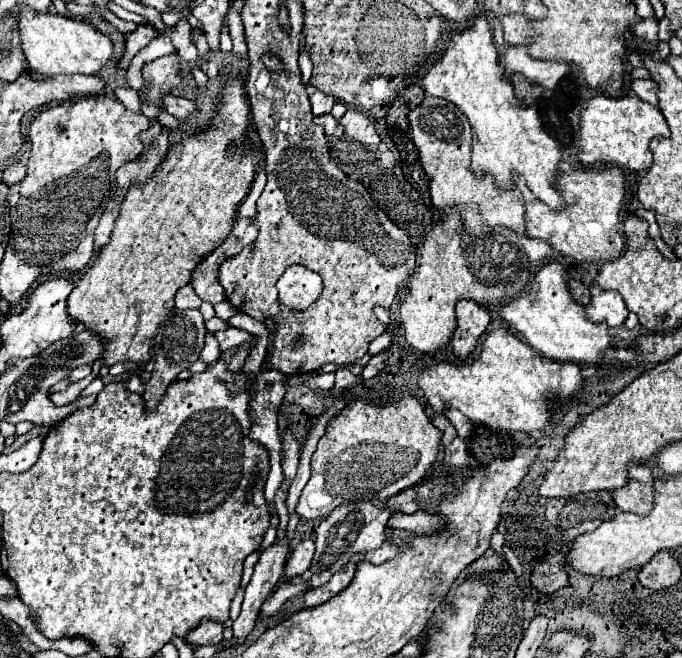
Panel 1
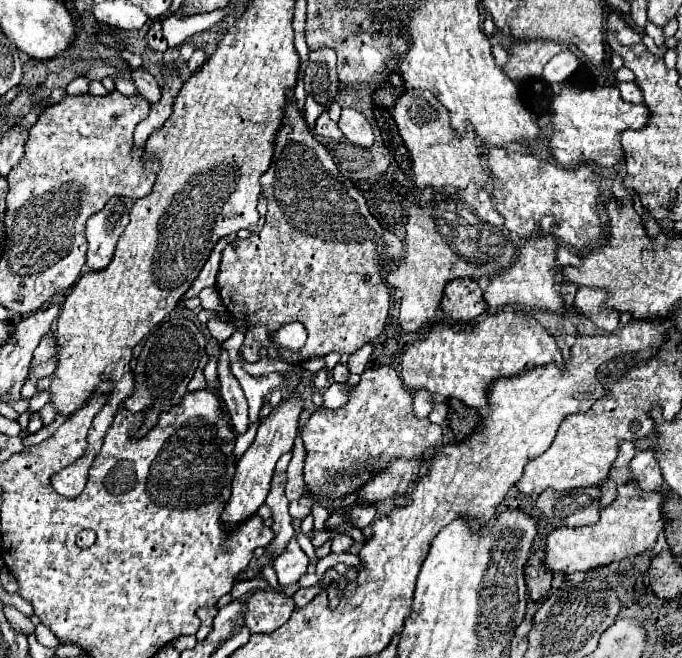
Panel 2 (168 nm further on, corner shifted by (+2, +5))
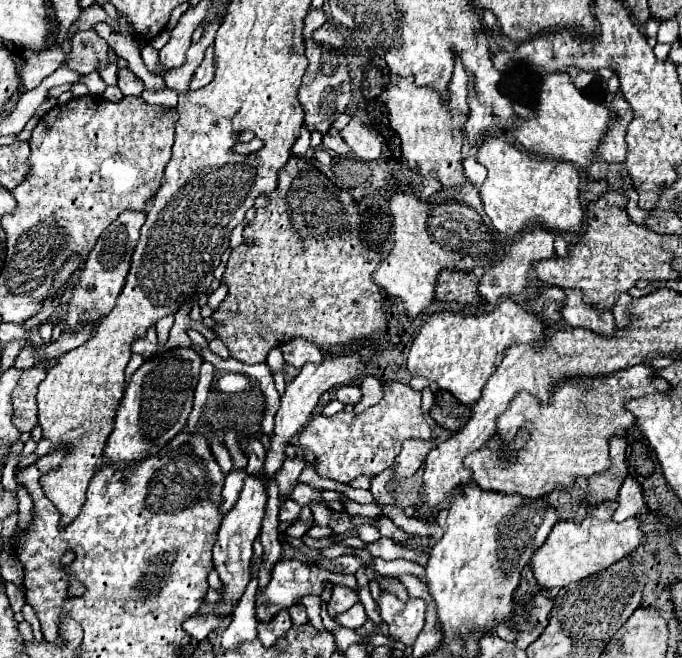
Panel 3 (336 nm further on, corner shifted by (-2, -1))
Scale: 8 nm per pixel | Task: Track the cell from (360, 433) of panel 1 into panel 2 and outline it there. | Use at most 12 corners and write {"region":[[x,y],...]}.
{"region":[[392,367],[302,427],[308,497],[354,493],[392,459],[442,447]]}

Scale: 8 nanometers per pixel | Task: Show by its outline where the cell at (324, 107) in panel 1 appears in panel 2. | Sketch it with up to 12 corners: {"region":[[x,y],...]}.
{"region":[[312,97],[306,99],[306,123],[314,129],[314,123],[322,113]]}

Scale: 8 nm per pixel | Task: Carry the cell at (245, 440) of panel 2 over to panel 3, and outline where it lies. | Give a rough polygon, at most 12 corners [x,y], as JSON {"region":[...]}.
{"region":[[246,469],[228,473],[220,505],[222,513],[232,509],[246,475]]}

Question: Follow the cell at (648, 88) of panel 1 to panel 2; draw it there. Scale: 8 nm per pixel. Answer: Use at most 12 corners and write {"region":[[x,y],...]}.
{"region":[[618,83],[624,101],[642,103],[638,85]]}

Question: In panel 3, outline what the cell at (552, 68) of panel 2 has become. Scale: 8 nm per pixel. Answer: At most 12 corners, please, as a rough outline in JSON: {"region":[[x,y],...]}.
{"region":[[566,67],[564,71],[572,77],[578,89],[594,79],[594,73],[578,67]]}

